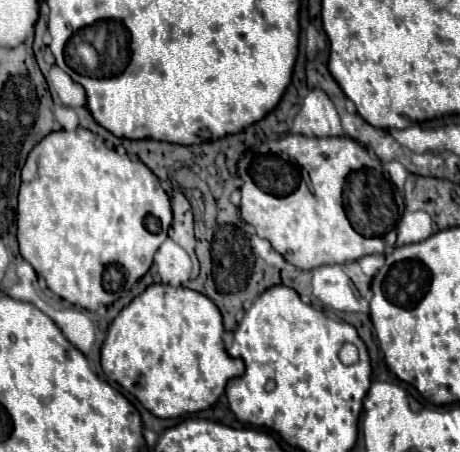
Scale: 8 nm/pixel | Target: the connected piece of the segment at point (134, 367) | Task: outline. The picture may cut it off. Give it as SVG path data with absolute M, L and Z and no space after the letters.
M157 283L149 285L113 319L103 341L101 365L111 383L115 381L133 397L137 397L137 401L155 417L175 419L211 407L225 391L227 381L243 375L243 361L237 361L227 355L221 335L221 313L219 309L215 309L215 305L211 305L211 299L187 287L171 287Z

